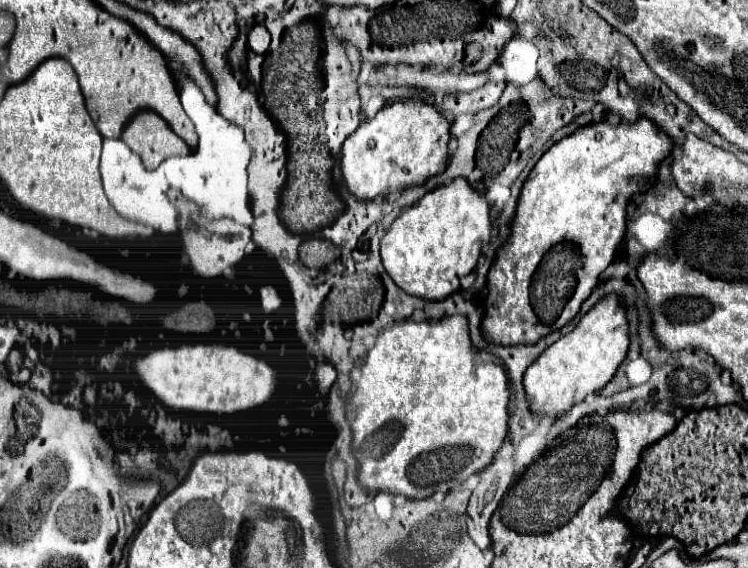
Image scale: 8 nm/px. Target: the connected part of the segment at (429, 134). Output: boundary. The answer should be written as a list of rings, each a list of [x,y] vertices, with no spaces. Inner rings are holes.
[[[397,98],[391,104],[383,106],[371,120],[363,120],[361,126],[345,140],[341,170],[347,182],[347,188],[359,200],[371,200],[377,194],[387,196],[395,190],[405,190],[413,184],[423,184],[433,174],[441,174],[449,162],[449,140],[451,140],[451,122],[437,112],[433,104],[427,104],[419,98]]]

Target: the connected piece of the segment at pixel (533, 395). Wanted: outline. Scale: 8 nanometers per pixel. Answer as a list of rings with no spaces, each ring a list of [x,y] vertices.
[[[607,294],[599,300],[569,332],[563,334],[555,344],[545,348],[539,358],[527,368],[523,384],[525,396],[531,400],[533,414],[555,414],[563,416],[569,408],[581,402],[587,394],[599,392],[617,372],[625,360],[629,348],[629,322],[627,310],[619,304],[617,294]]]

